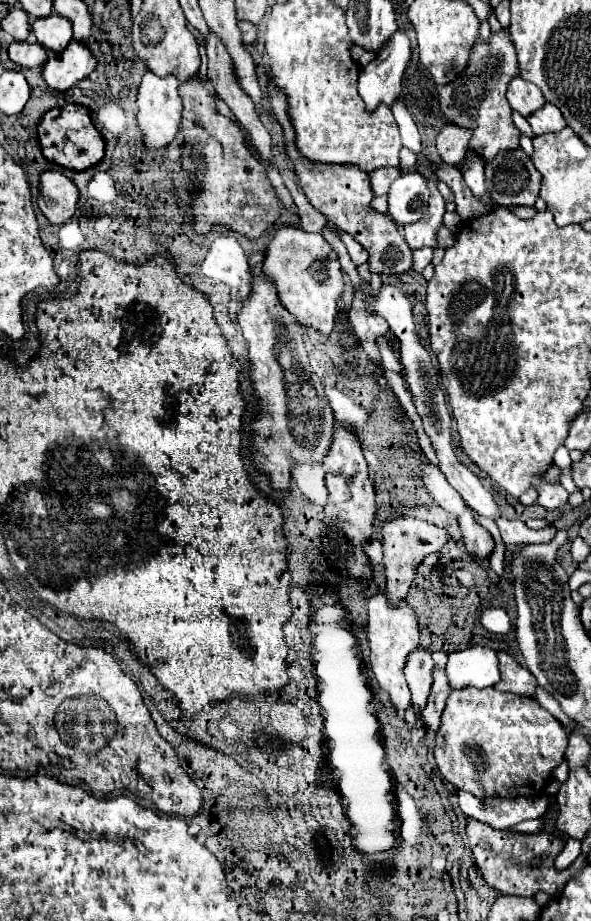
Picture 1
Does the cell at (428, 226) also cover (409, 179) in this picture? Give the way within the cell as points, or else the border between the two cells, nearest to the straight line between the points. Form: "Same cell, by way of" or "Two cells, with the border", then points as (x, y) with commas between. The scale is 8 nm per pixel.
Two cells, with the border (400, 226), (411, 224), (422, 219), (422, 216), (428, 209), (431, 196), (430, 189), (427, 187), (429, 182)

